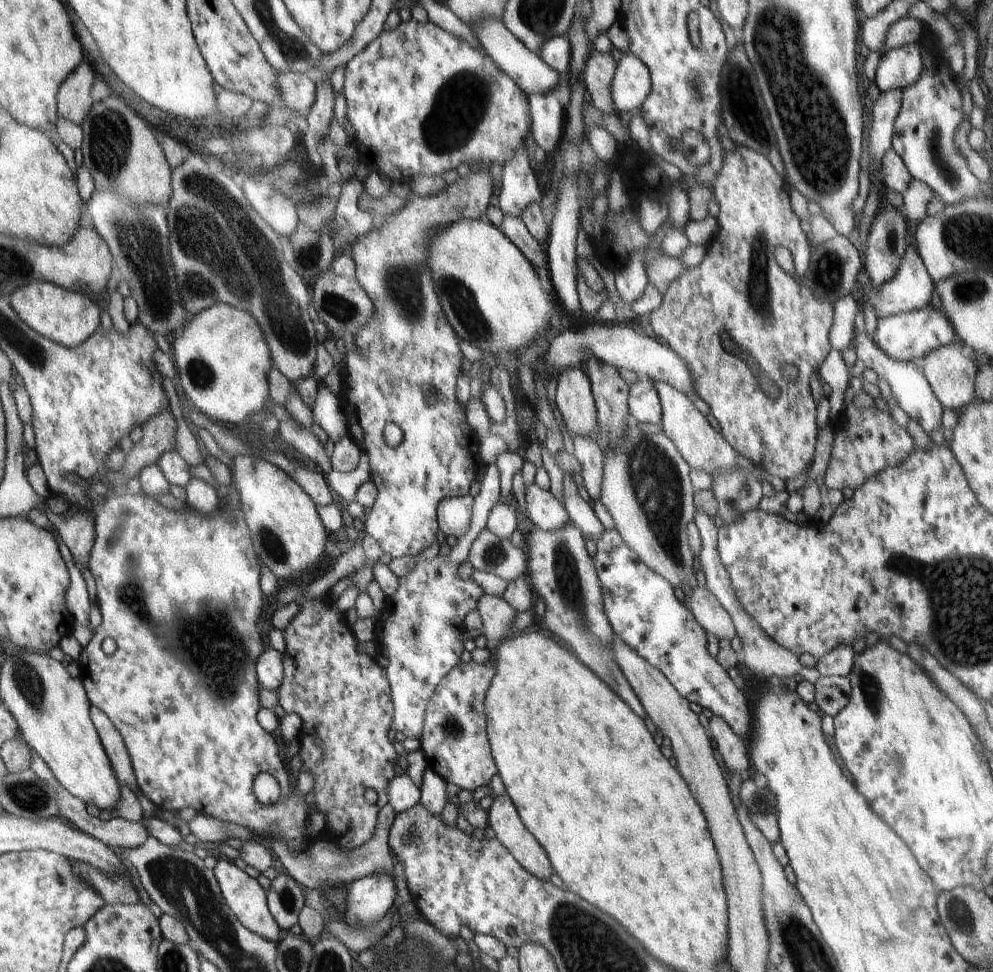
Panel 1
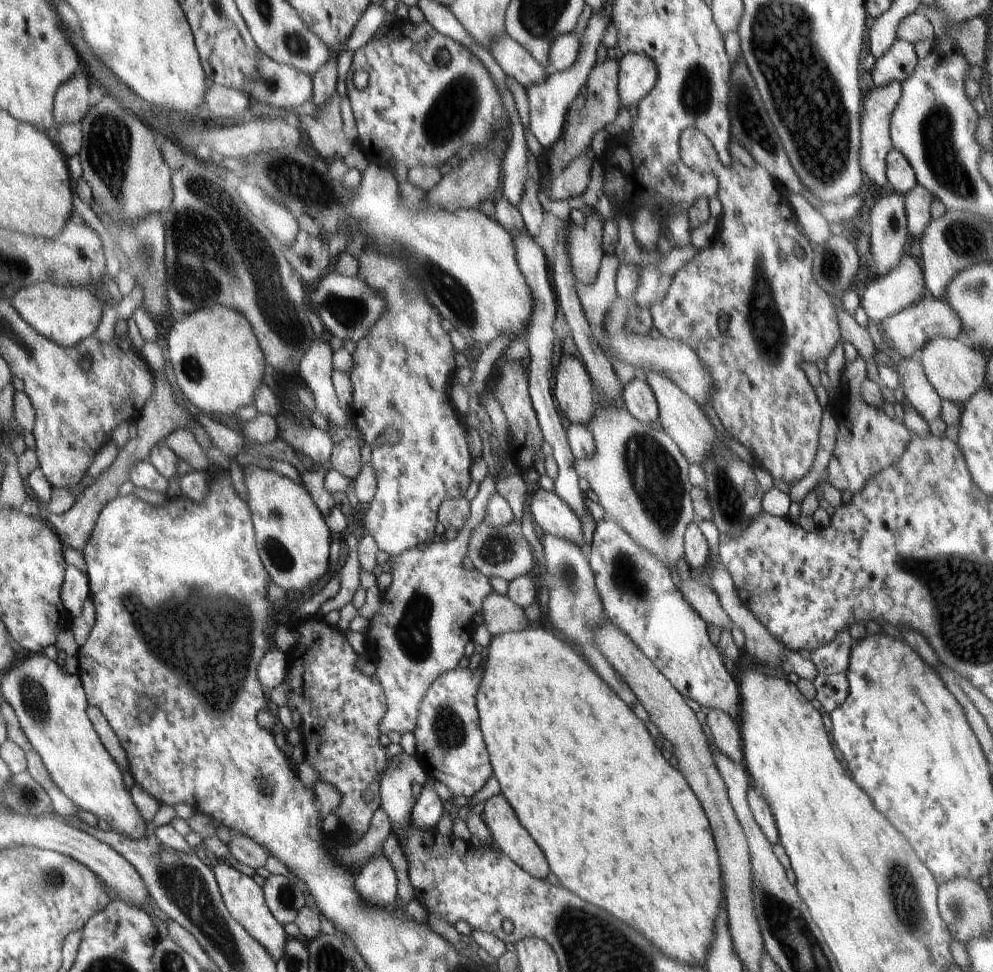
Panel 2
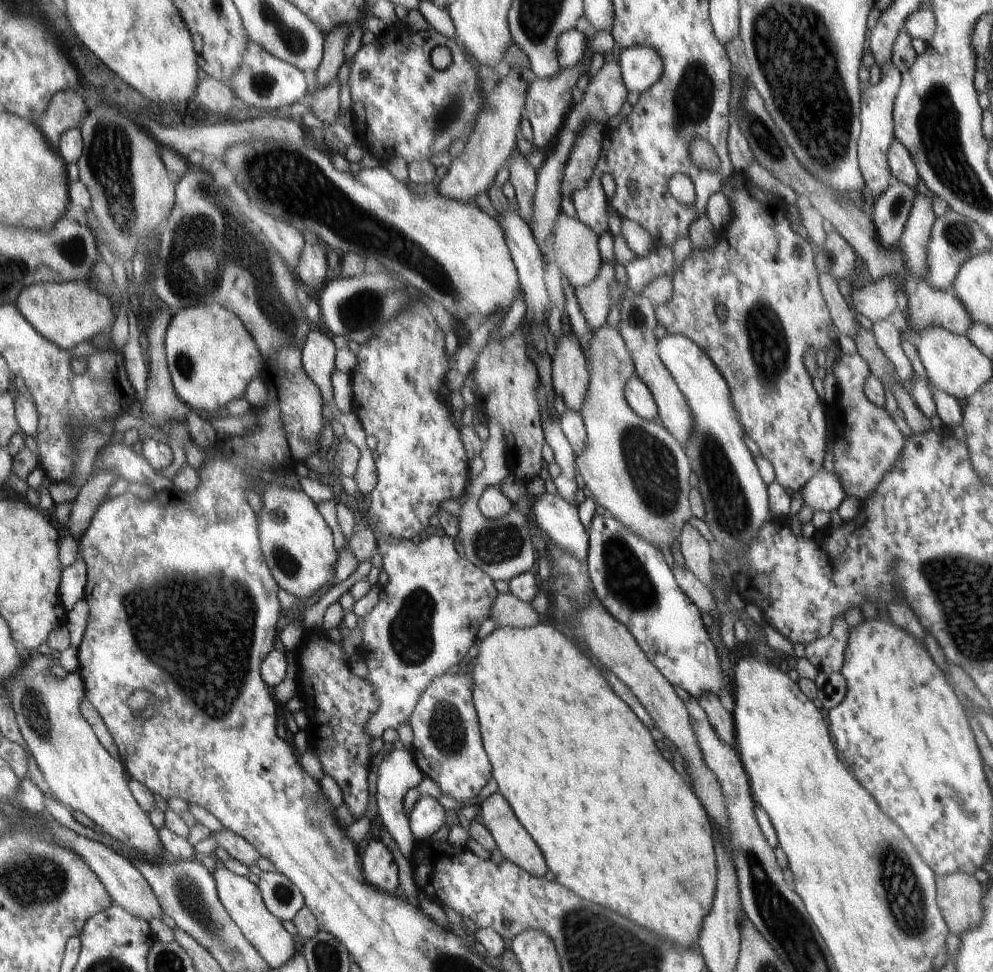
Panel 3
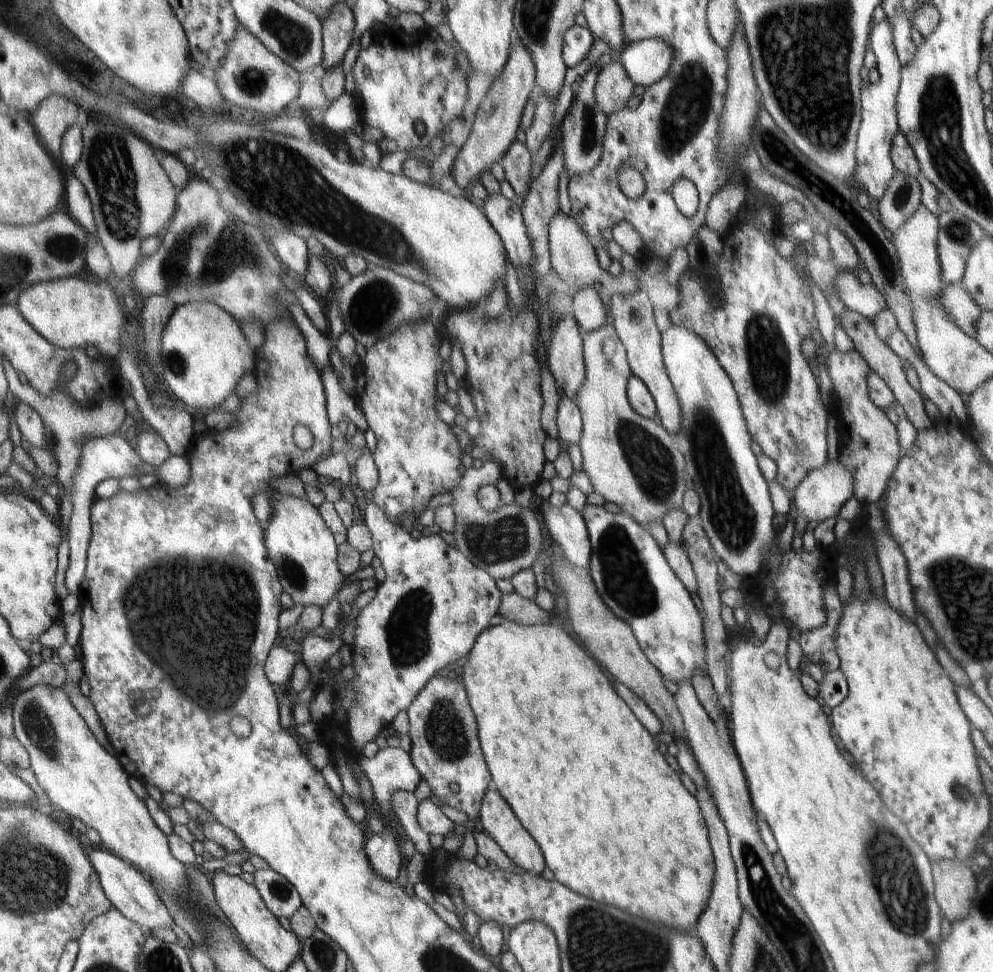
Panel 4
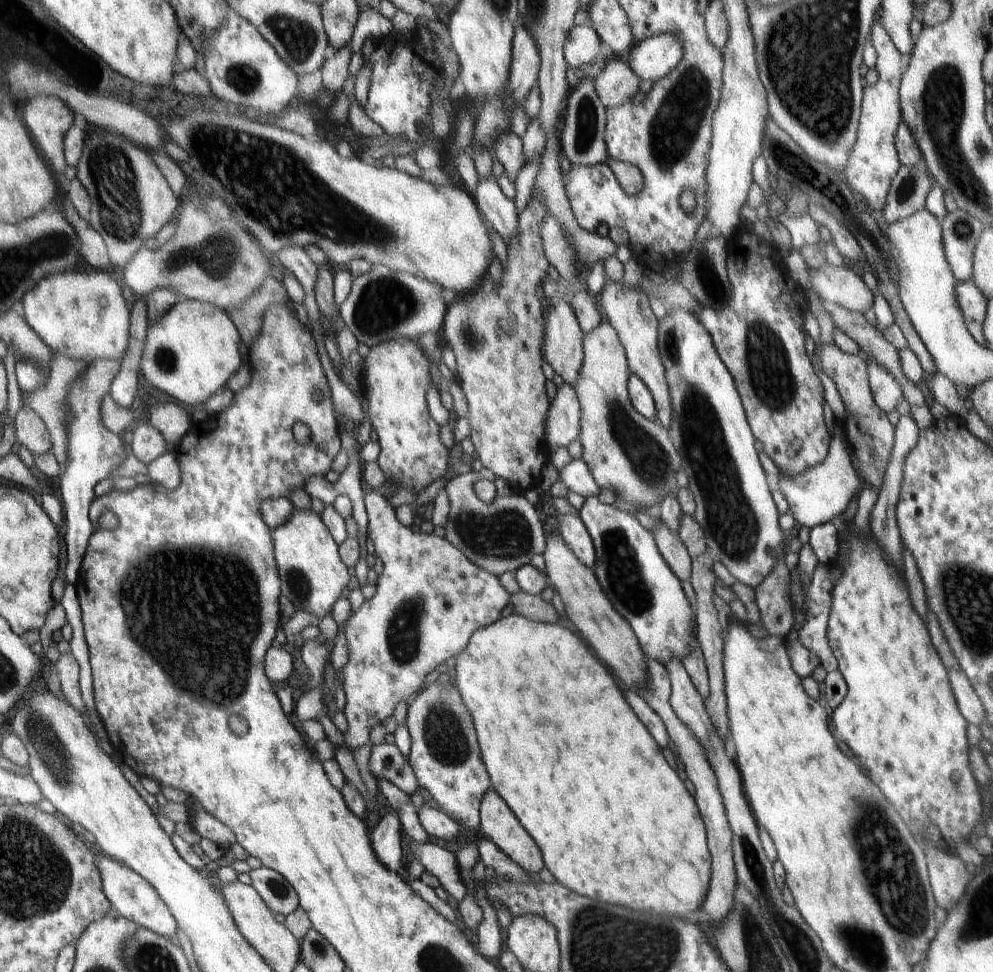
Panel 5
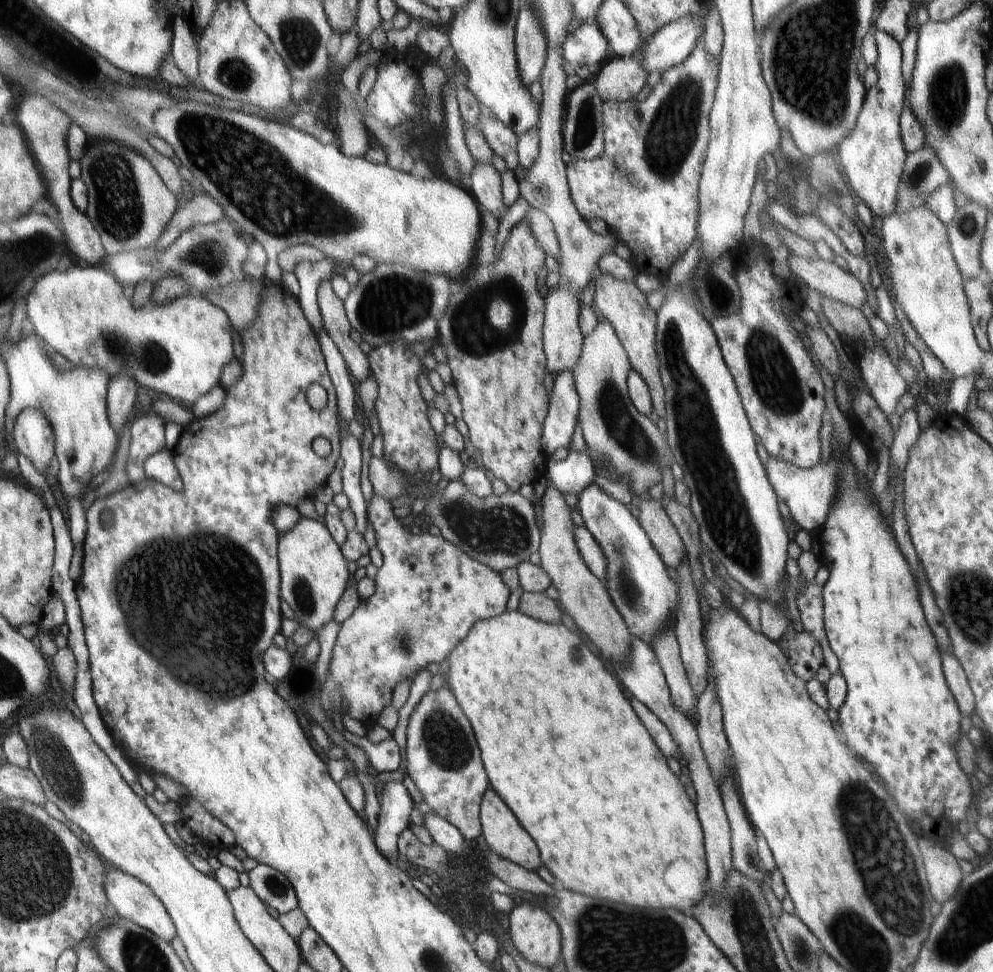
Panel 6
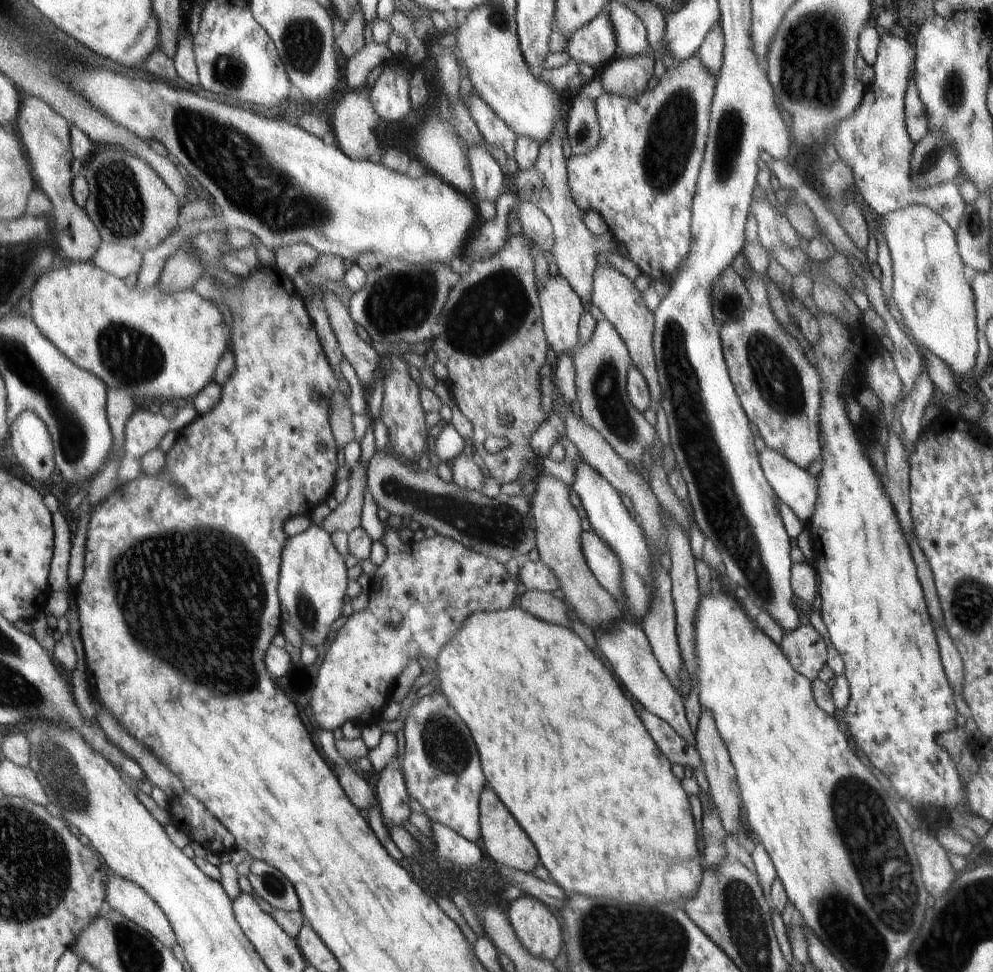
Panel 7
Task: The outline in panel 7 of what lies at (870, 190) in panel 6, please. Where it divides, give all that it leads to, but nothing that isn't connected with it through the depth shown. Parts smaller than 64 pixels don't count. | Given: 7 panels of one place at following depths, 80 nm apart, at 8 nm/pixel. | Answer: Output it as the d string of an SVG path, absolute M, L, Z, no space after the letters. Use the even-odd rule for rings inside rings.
M880 29L877 59L872 65L874 82L866 87L858 110L837 124L830 142L842 162L850 167L853 194L863 205L882 217L911 204L926 205L955 231L966 206L958 187L952 182L921 189L911 182L910 161L916 145L911 142L905 126L904 95L908 86L908 73L911 71L914 75L914 67L915 50L908 45L906 38L896 37Z

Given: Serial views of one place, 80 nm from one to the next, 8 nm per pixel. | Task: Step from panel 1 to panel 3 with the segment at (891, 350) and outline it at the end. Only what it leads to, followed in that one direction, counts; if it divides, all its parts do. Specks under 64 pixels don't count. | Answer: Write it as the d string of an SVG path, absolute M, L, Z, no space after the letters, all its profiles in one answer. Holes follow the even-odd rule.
M909 275L906 280L908 280L908 304L902 309L906 326L901 332L902 337L905 337L905 339L915 338L917 333L924 330L926 326L940 326L940 328L944 328L952 334L965 336L975 324L974 318L970 318L966 306L962 306L962 302L956 298L956 294L952 290L947 292L936 290L936 288L931 288L925 280L912 278L912 275Z

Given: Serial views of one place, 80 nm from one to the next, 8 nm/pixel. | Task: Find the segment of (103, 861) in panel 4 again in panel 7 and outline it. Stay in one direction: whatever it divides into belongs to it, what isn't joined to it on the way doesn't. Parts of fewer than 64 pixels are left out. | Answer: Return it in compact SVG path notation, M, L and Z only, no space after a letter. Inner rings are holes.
M111 874L105 888L105 900L112 909L144 927L172 951L177 938L168 917L135 882Z

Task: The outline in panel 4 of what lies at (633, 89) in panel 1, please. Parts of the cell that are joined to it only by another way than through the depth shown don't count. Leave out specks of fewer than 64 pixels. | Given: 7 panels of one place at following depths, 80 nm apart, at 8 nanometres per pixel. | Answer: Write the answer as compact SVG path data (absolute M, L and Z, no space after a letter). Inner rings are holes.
M652 38L626 45L617 58L632 84L650 87L664 82L674 62L674 52L664 40Z

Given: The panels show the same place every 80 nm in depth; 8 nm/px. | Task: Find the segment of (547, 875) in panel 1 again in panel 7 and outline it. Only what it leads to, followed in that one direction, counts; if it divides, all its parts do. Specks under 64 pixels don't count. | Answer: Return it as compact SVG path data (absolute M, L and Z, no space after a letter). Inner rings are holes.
M488 784L482 791L479 800L479 823L481 837L484 840L484 848L486 848L486 852L496 864L512 867L527 873L534 871L536 864L540 861L534 843Z

